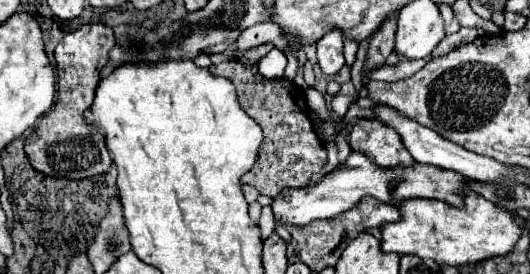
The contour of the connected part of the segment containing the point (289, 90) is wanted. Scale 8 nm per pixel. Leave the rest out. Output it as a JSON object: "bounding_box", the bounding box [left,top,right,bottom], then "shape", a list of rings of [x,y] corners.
{"bounding_box":[209,59,327,191],"shape":[[[235,59],[211,65],[209,73],[231,79],[237,91],[239,105],[263,129],[263,143],[259,145],[255,167],[247,171],[247,175],[243,175],[243,183],[253,185],[259,191],[265,185],[303,187],[313,173],[319,173],[323,169],[327,161],[327,149],[315,133],[303,91],[299,91],[291,81],[285,79],[265,79],[257,73],[257,67],[245,67]]]}

